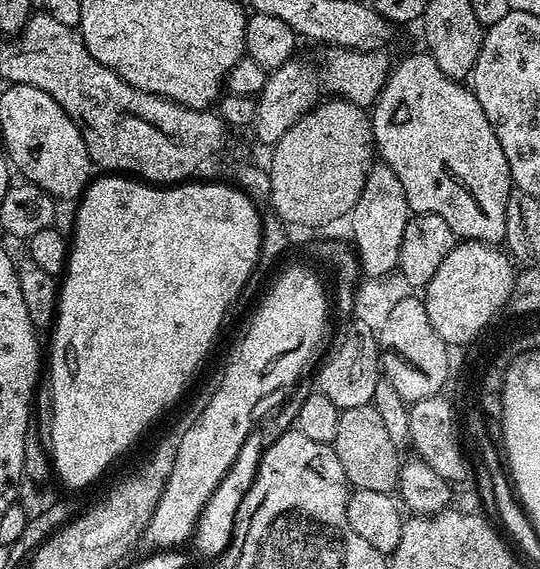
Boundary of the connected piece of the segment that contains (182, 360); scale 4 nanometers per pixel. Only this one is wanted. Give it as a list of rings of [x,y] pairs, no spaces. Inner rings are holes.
[[[101,174],[101,177],[94,179],[89,187],[85,189],[80,197],[77,208],[77,229],[74,230],[73,236],[71,232],[71,247],[69,250],[69,259],[67,267],[63,273],[63,279],[59,284],[59,299],[57,301],[57,315],[55,323],[52,325],[53,345],[47,348],[47,376],[49,372],[49,388],[53,391],[53,417],[49,420],[49,446],[48,451],[51,453],[51,468],[63,483],[69,488],[85,488],[88,484],[93,484],[105,472],[105,467],[112,462],[116,456],[121,456],[137,439],[141,436],[141,431],[164,410],[168,404],[173,404],[181,396],[181,391],[189,384],[189,379],[197,372],[197,367],[205,360],[205,355],[209,352],[209,347],[213,344],[213,339],[217,336],[217,331],[221,328],[221,323],[225,320],[225,311],[233,304],[233,299],[241,292],[241,287],[249,280],[249,275],[253,272],[253,267],[259,264],[261,254],[261,225],[262,213],[259,211],[258,205],[245,195],[242,189],[234,186],[232,183],[226,184],[193,184],[197,182],[182,182],[176,186],[154,186],[148,182],[142,182],[137,178],[130,178],[125,174]]]

